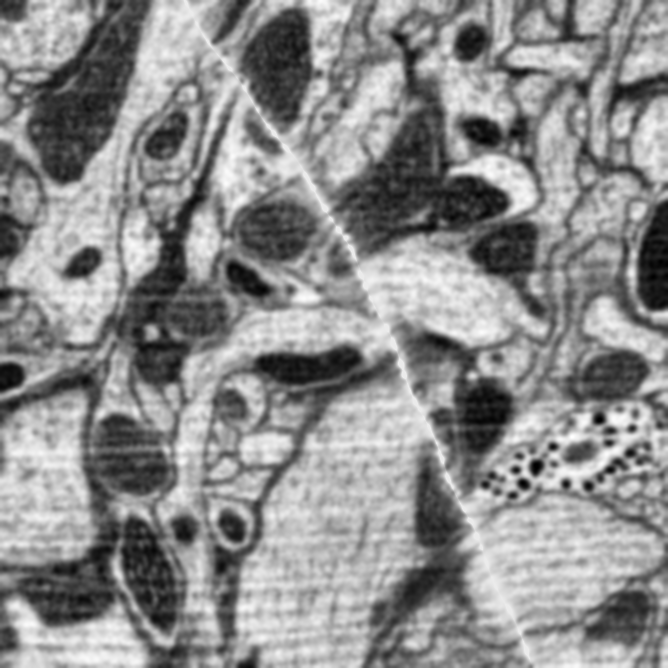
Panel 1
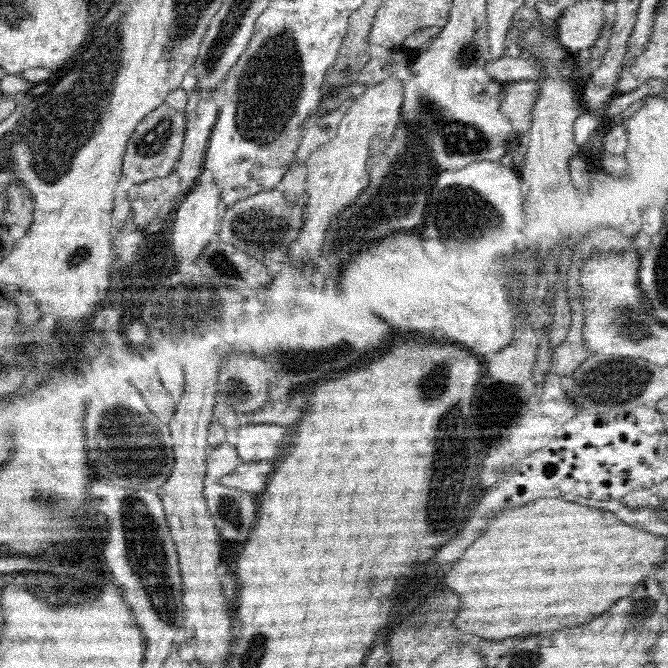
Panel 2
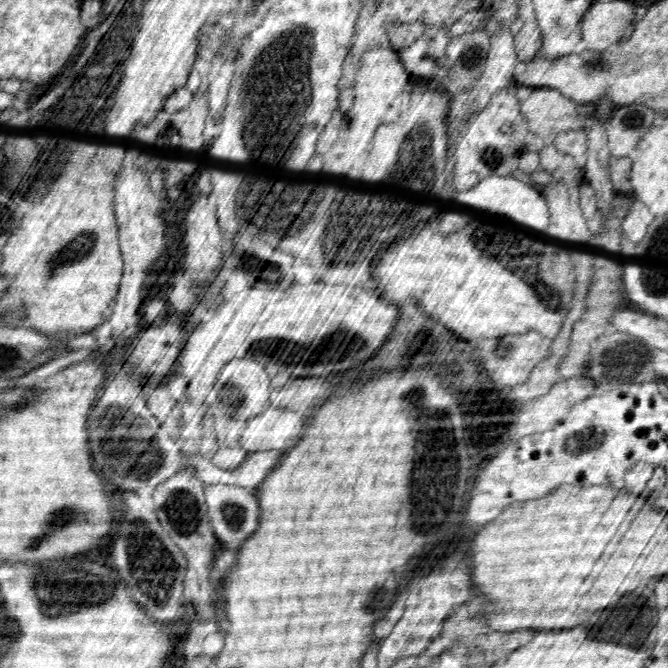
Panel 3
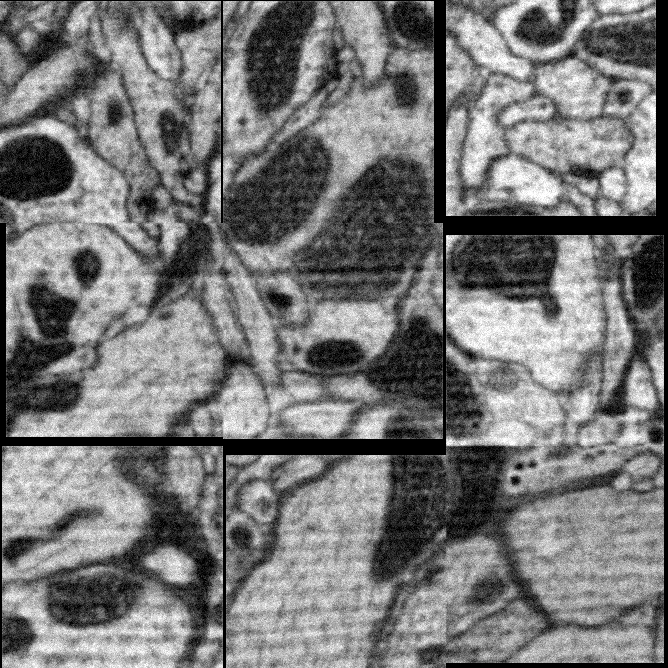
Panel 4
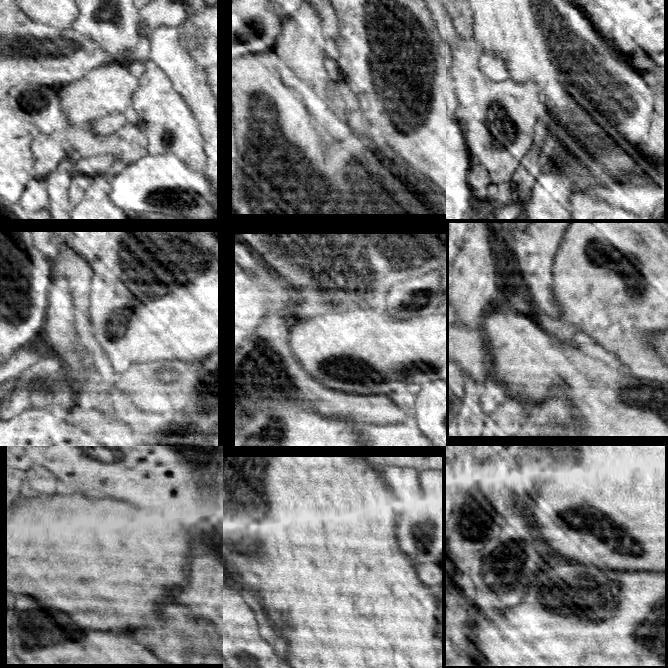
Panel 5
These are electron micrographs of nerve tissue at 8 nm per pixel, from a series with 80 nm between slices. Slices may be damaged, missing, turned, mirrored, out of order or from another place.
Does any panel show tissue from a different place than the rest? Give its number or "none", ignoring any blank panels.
none

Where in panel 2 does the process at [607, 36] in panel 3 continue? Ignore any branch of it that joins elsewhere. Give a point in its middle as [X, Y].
[580, 28]

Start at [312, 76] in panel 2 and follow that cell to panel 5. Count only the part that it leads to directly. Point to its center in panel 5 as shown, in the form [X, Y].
[390, 54]

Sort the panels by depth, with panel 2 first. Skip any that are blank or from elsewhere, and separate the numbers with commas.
2, 1, 3, 5, 4

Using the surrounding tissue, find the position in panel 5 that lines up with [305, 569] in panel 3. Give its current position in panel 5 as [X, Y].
[353, 589]

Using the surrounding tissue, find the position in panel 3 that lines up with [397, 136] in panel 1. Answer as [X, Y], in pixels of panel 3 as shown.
[397, 162]

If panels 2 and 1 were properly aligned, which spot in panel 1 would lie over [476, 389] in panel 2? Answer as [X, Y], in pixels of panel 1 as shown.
[467, 386]

